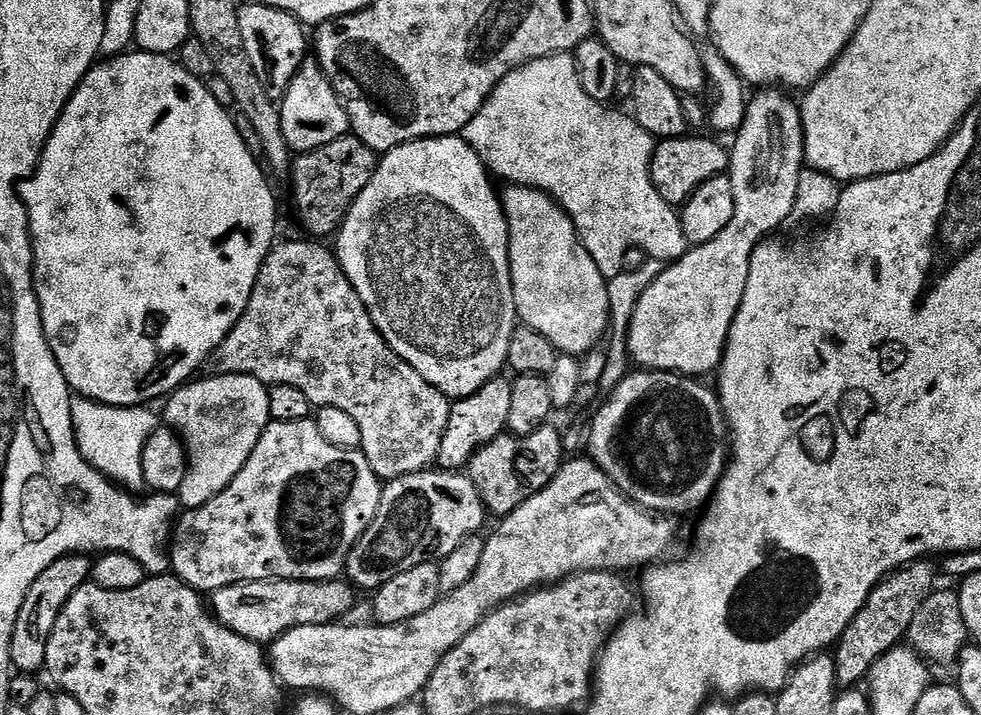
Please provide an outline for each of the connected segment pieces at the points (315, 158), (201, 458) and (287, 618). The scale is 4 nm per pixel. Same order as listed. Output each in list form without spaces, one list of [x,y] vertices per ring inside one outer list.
[[[351,134],[293,159],[290,169],[292,204],[296,207],[296,216],[301,226],[309,232],[309,237],[335,237],[354,198],[358,198],[366,182],[370,182],[377,163],[378,153]]]
[[[208,374],[205,375],[205,377],[205,380],[196,378],[183,386],[177,387],[176,391],[167,397],[166,403],[168,403],[168,405],[164,408],[164,414],[162,412],[163,419],[168,419],[165,420],[167,427],[171,428],[172,431],[180,437],[180,441],[184,443],[184,450],[188,453],[188,469],[186,470],[186,478],[182,478],[182,486],[180,487],[178,493],[179,503],[188,510],[202,506],[206,502],[210,502],[210,498],[217,496],[218,493],[230,484],[233,478],[240,473],[242,466],[246,466],[246,462],[250,458],[250,454],[254,450],[254,446],[258,446],[260,436],[270,423],[268,413],[270,408],[270,398],[268,397],[269,389],[264,385],[264,383],[262,383],[261,380],[254,378],[253,376],[218,376],[215,374]]]
[[[343,579],[247,580],[219,588],[210,596],[210,611],[222,626],[261,646],[271,645],[283,632],[298,626],[339,621],[356,604],[357,589]]]

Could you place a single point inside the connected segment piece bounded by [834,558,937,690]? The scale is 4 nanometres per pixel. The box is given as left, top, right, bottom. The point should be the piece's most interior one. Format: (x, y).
(881, 624)

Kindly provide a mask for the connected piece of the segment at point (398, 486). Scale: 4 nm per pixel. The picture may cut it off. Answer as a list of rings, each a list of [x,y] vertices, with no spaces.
[[[425,470],[412,472],[409,476],[399,476],[397,480],[389,480],[381,487],[378,510],[368,529],[360,535],[359,540],[350,550],[347,562],[344,563],[347,579],[357,589],[375,590],[390,582],[390,578],[414,566],[442,562],[458,548],[463,540],[481,531],[486,509],[478,490],[472,484],[472,479],[460,470],[432,471]]]

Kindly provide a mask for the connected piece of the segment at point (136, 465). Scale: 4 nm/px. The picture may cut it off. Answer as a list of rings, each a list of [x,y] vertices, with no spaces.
[[[73,397],[71,402],[71,422],[75,430],[76,445],[88,464],[120,485],[130,494],[138,494],[145,489],[142,470],[142,450],[146,439],[159,427],[159,417],[146,406],[128,408],[110,407],[84,397]]]

